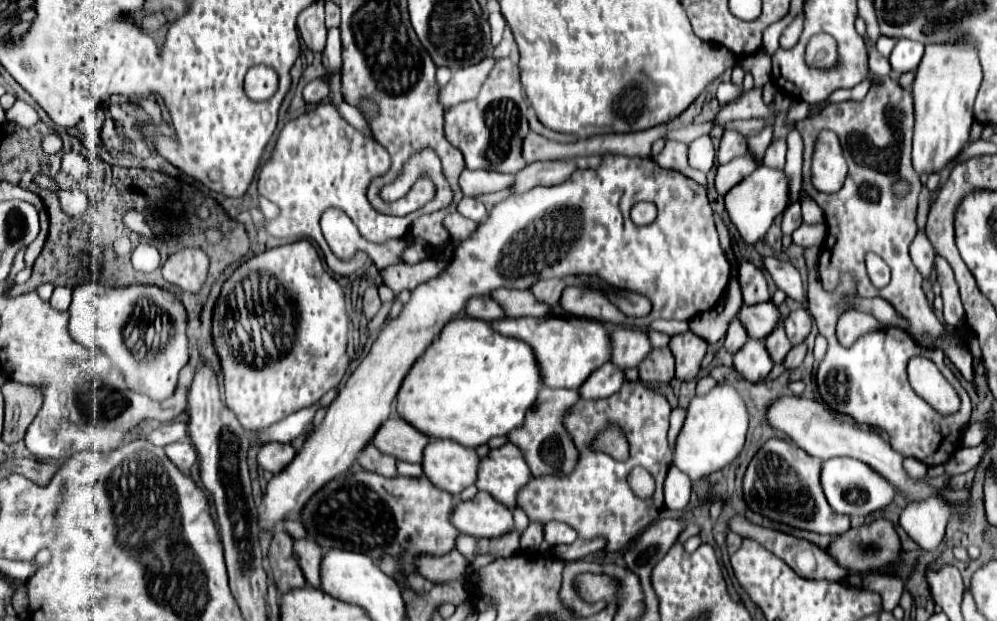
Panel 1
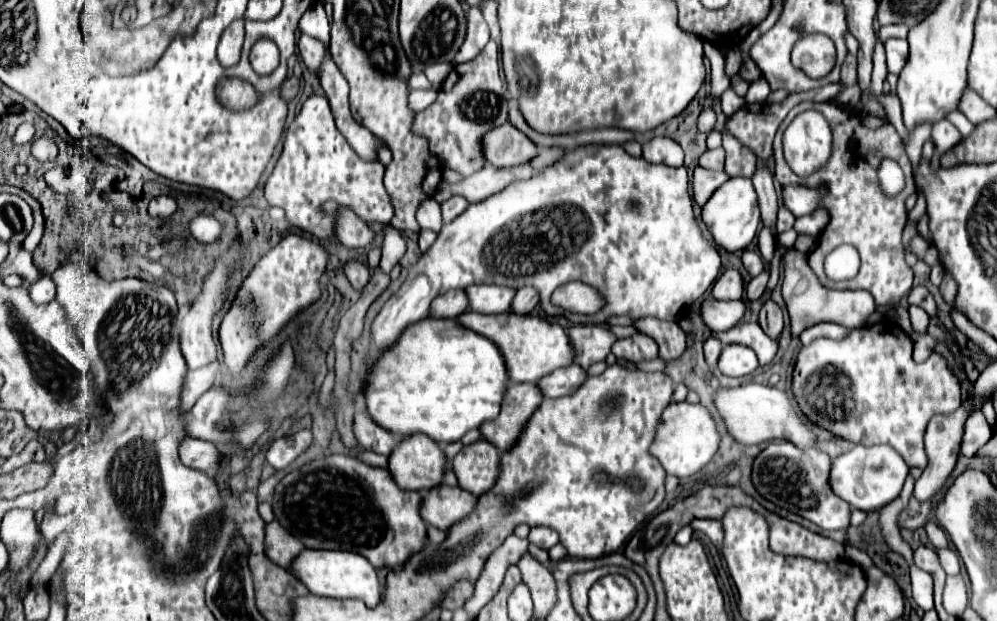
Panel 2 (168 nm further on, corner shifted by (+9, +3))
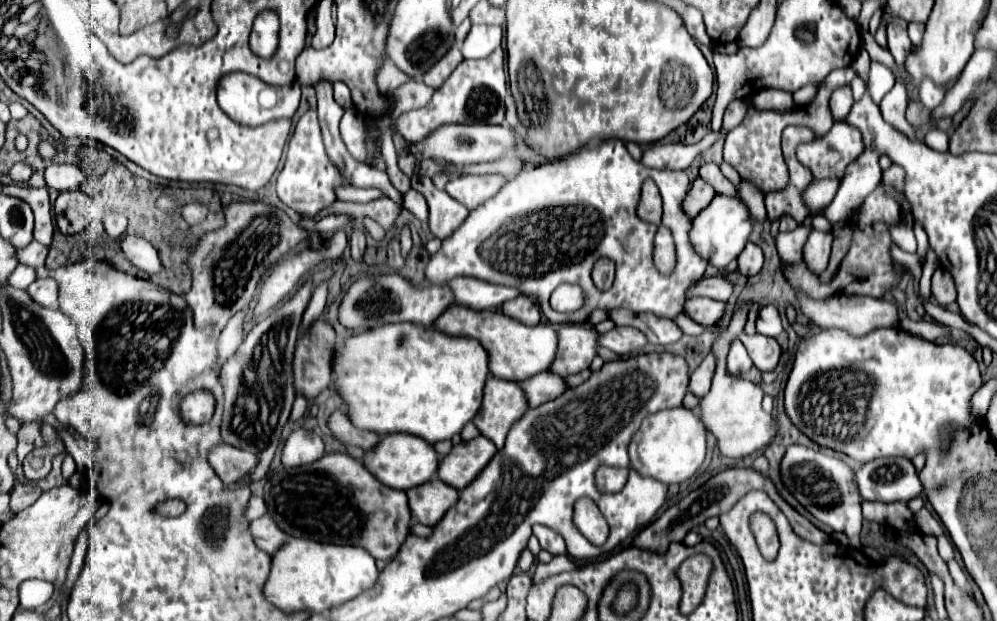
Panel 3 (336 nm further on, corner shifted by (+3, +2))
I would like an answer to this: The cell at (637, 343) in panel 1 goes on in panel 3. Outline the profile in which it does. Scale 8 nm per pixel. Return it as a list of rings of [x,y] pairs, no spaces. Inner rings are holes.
[[[562,326],[558,330],[558,350],[548,372],[558,376],[570,376],[590,366],[596,356],[598,332],[588,326]]]

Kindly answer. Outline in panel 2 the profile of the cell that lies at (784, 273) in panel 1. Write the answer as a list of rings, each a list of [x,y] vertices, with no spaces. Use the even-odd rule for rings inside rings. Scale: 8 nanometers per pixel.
[[[748,249],[742,253],[742,263],[744,263],[746,271],[748,271],[752,277],[760,275],[760,273],[764,271],[764,267],[766,267],[766,263],[764,263],[762,257],[760,257],[760,253],[756,253],[756,251],[748,251]]]

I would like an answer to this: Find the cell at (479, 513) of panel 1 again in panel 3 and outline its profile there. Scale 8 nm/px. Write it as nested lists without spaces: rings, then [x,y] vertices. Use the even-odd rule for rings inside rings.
[[[432,478],[418,488],[406,490],[410,514],[416,522],[426,526],[436,526],[446,510],[458,500],[458,490],[444,484],[438,478]]]

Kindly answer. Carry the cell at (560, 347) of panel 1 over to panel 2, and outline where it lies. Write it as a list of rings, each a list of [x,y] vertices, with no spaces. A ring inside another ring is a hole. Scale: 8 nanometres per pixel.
[[[466,311],[462,319],[458,319],[464,327],[486,335],[506,355],[506,365],[510,367],[510,381],[512,383],[538,383],[542,377],[550,375],[552,371],[566,367],[574,359],[574,343],[568,331],[550,319],[538,315],[516,315],[516,313],[502,313],[502,315],[484,315],[476,311]]]

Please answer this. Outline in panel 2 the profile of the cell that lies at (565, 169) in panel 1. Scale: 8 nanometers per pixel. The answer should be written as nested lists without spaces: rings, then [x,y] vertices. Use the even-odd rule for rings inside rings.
[[[486,165],[482,171],[466,177],[462,183],[458,185],[448,185],[442,183],[440,189],[436,191],[434,199],[440,201],[444,195],[452,197],[452,195],[462,195],[466,199],[470,199],[470,203],[478,203],[484,201],[492,195],[496,195],[498,191],[506,189],[510,183],[514,181],[522,181],[522,179],[530,179],[536,171],[530,165],[516,165],[516,167],[492,167]]]

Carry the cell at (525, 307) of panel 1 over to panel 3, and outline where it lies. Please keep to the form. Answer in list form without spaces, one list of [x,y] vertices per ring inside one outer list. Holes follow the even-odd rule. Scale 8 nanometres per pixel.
[[[458,276],[450,280],[448,286],[454,292],[454,300],[472,310],[494,310],[500,308],[506,300],[512,300],[520,294],[518,288],[496,286],[470,276]]]

